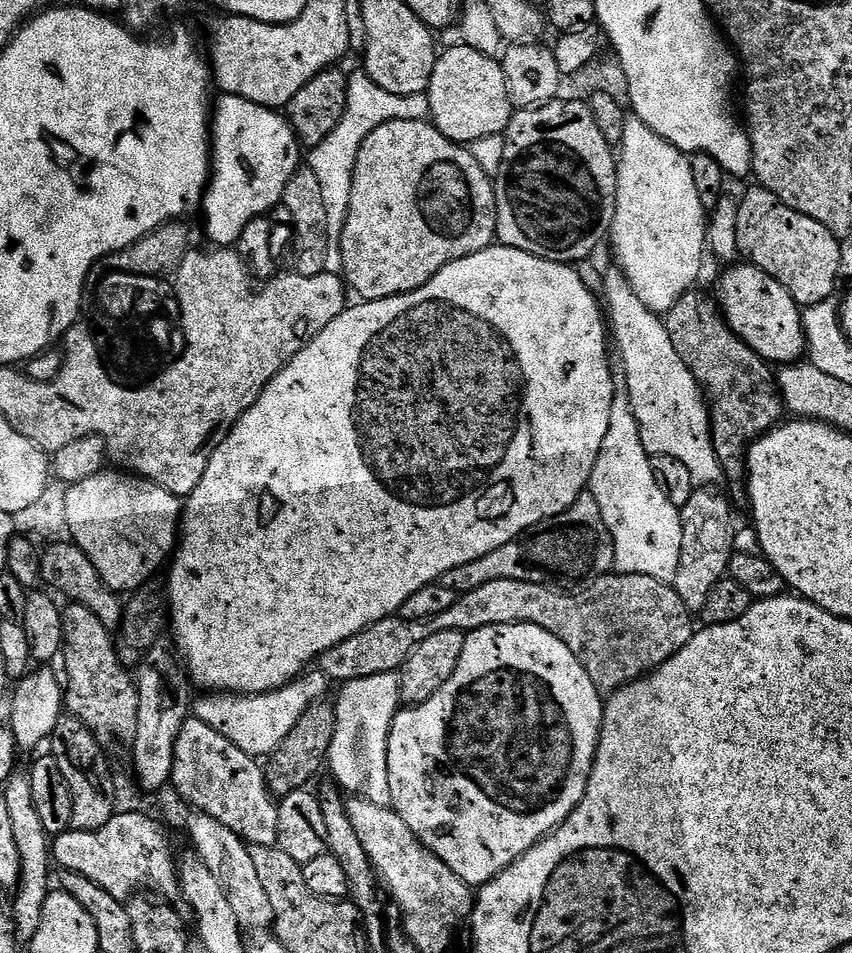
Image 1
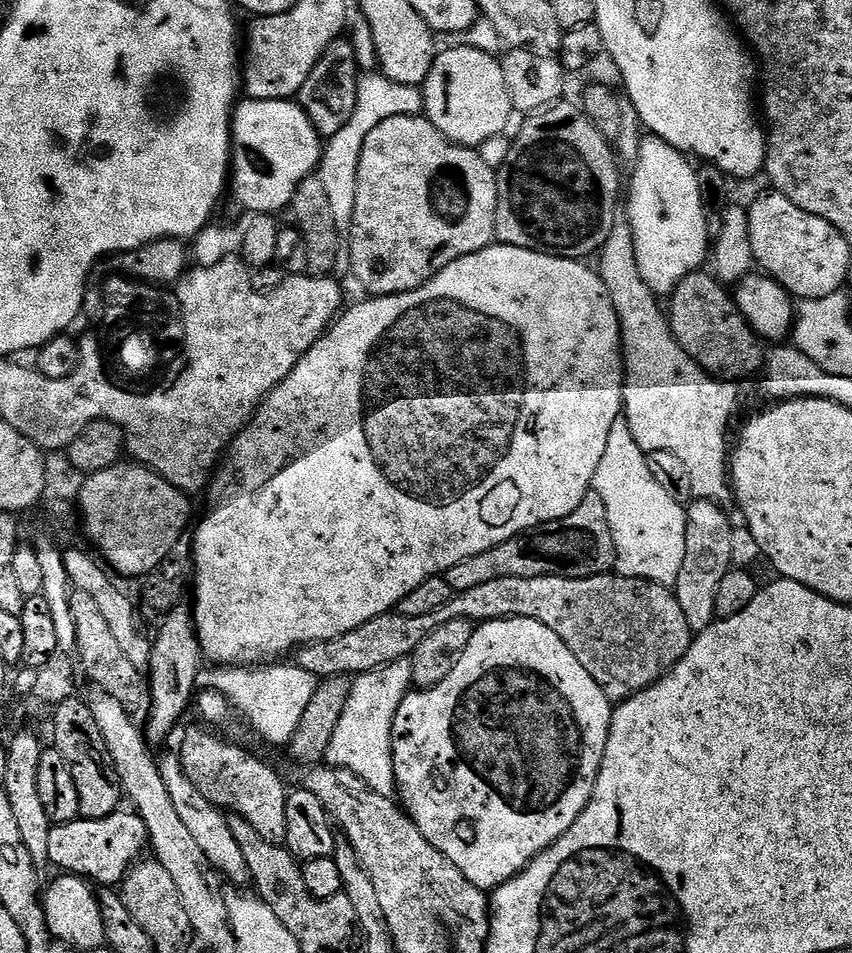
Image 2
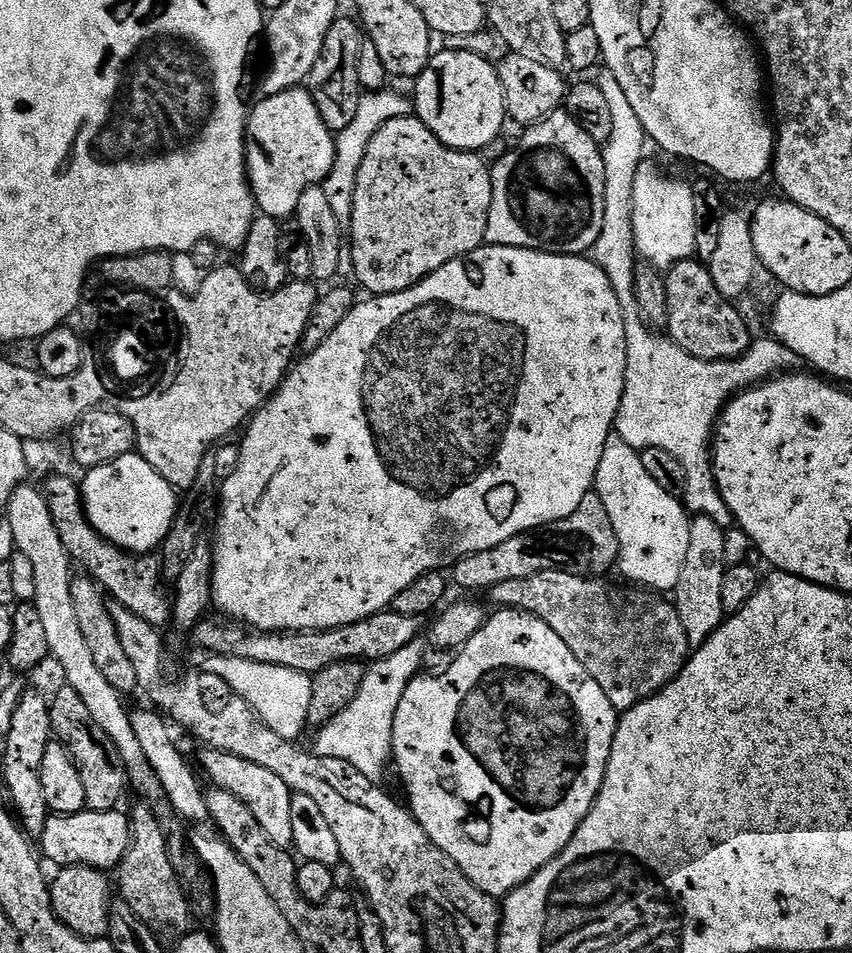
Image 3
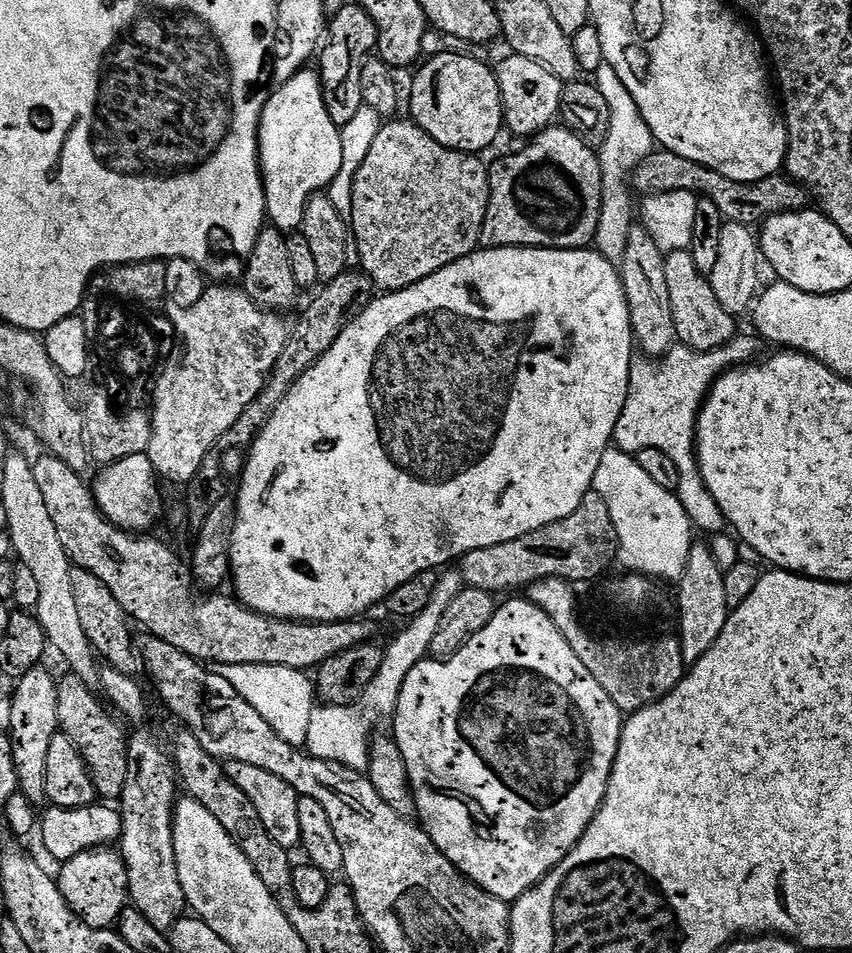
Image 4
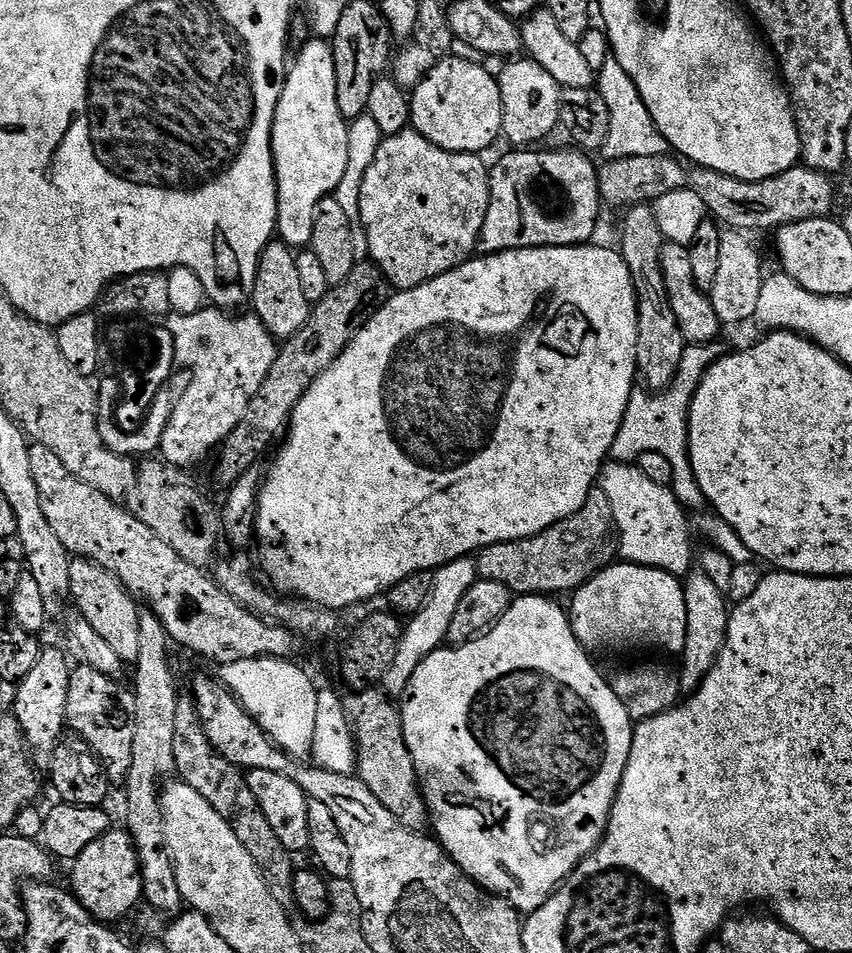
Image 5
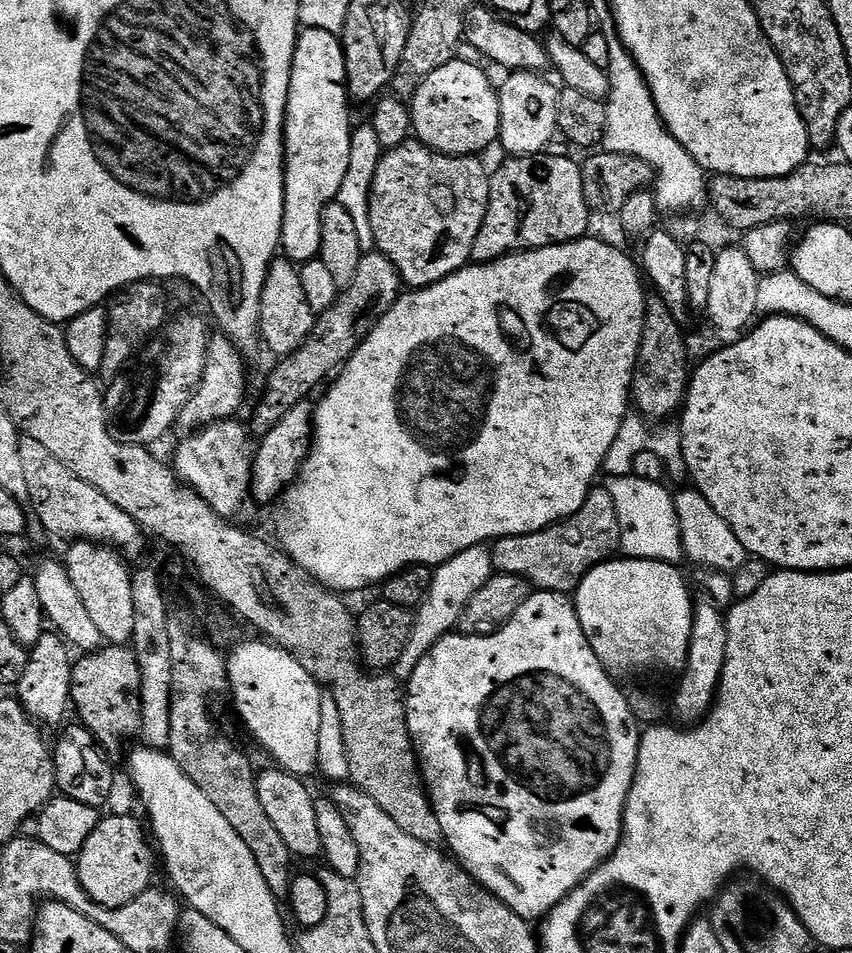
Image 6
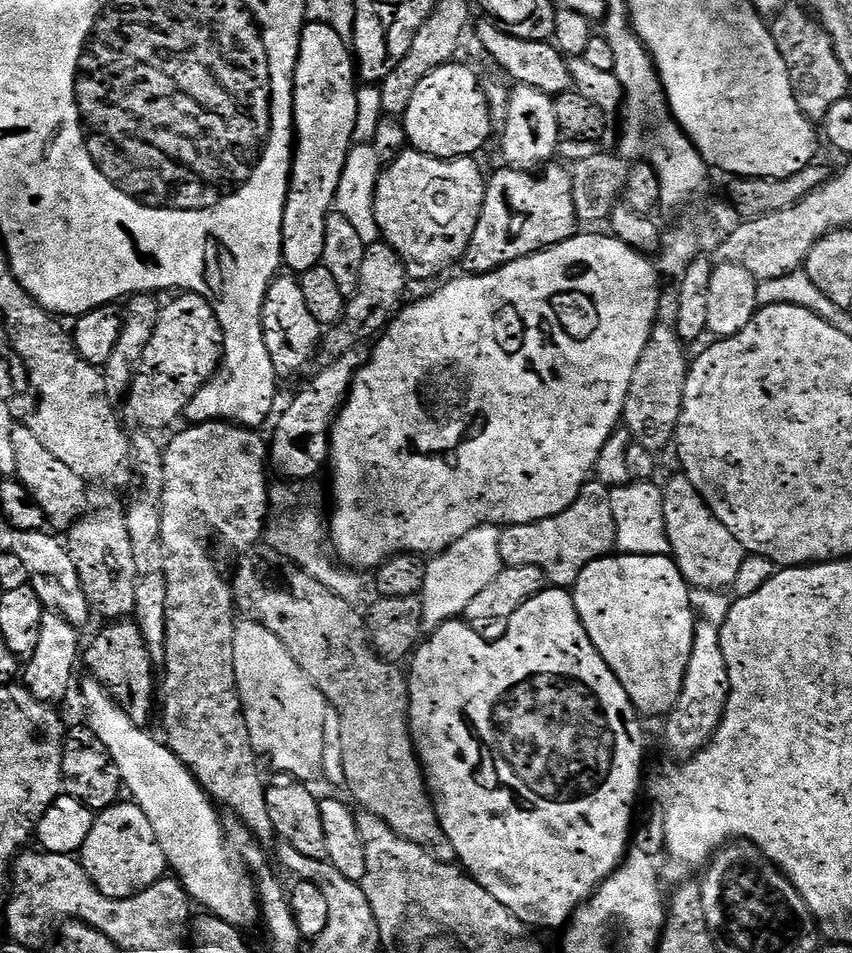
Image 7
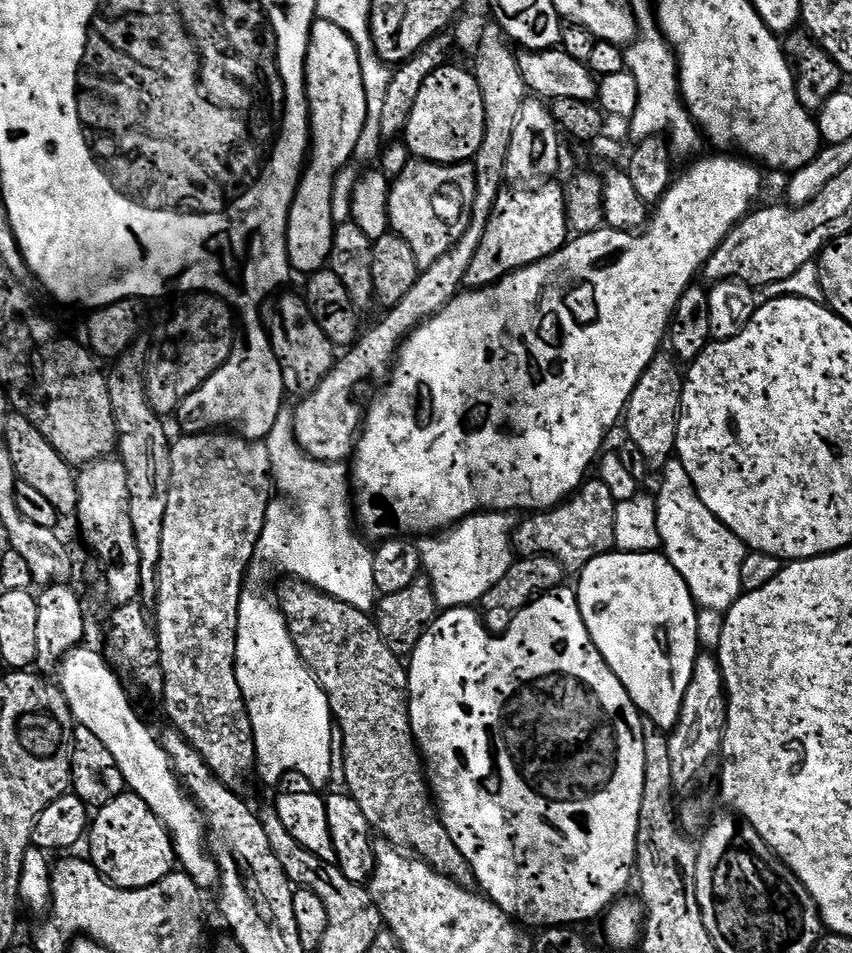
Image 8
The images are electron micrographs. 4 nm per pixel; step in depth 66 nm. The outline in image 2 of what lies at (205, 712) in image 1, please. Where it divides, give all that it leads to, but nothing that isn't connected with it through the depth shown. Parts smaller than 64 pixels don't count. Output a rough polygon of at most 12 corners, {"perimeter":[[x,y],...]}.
{"perimeter":[[216,666],[209,685],[266,743],[292,740],[318,677]]}

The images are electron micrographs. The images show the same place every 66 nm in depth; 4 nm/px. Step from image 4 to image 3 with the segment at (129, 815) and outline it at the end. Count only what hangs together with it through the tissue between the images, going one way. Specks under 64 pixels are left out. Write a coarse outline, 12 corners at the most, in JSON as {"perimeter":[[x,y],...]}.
{"perimeter":[[130,812],[118,896],[157,936],[187,936],[186,888],[165,825]]}

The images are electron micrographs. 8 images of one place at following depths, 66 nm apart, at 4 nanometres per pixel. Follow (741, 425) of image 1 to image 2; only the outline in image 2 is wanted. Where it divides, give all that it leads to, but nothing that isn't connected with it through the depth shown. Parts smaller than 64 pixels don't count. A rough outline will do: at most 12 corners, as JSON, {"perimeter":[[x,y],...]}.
{"perimeter":[[704,270],[667,300],[672,337],[701,370],[761,371],[761,341]]}

